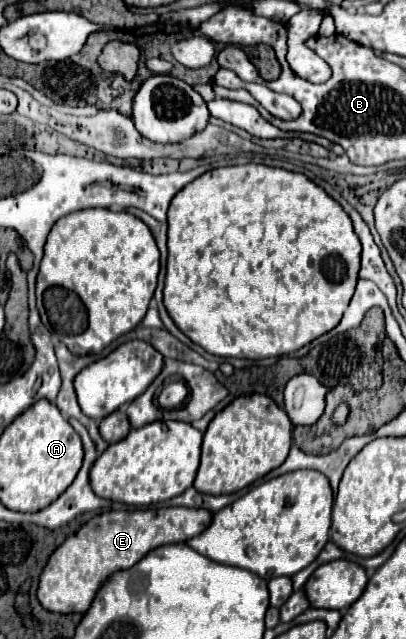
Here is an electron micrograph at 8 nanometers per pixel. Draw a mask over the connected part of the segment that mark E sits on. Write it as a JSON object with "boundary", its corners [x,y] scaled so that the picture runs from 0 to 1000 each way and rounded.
{"boundary":[[[374,795],[374,798],[296,798],[256,801],[222,811],[192,833],[167,839],[118,873],[89,923],[103,951],[143,961],[212,958],[241,920],[286,892],[325,889],[360,864],[433,848],[463,848],[502,833],[522,817],[522,804],[502,795]]]}

